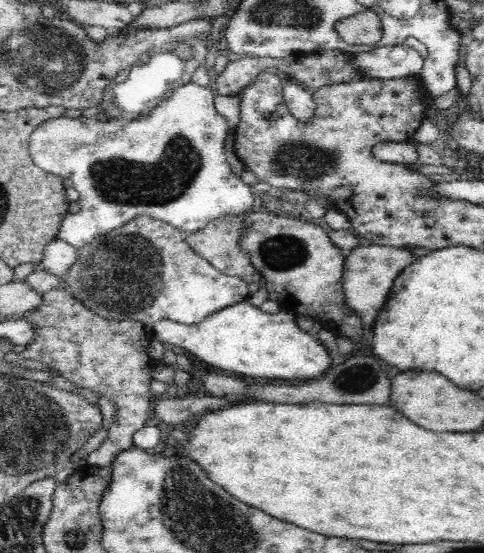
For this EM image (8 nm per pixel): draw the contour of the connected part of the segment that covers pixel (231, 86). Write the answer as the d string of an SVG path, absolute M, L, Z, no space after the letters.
M258 57L252 59L238 59L238 61L229 61L228 67L217 77L218 95L236 96L236 93L246 87L253 79L256 79L258 73L254 73L254 69L258 69Z

